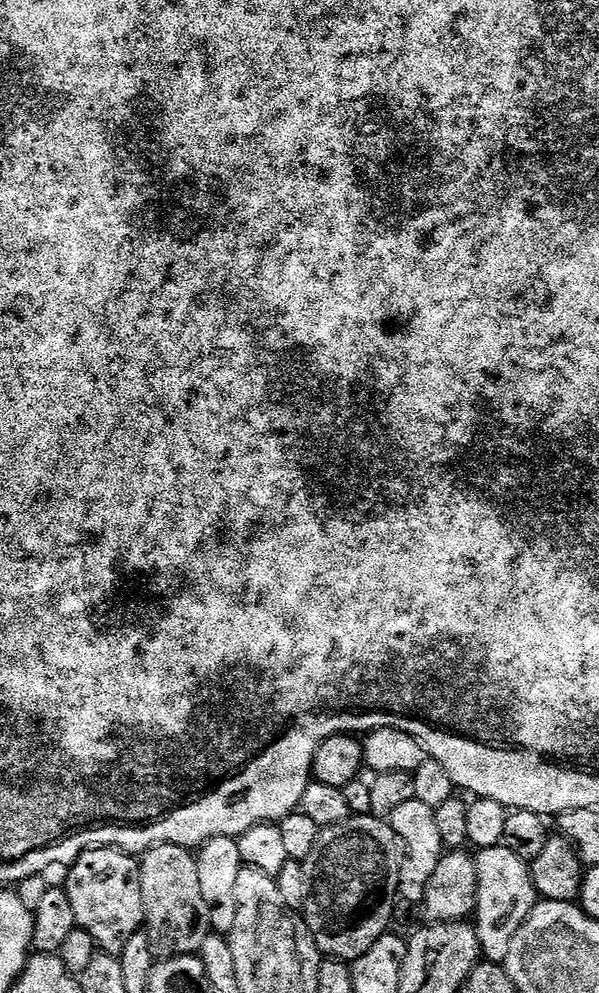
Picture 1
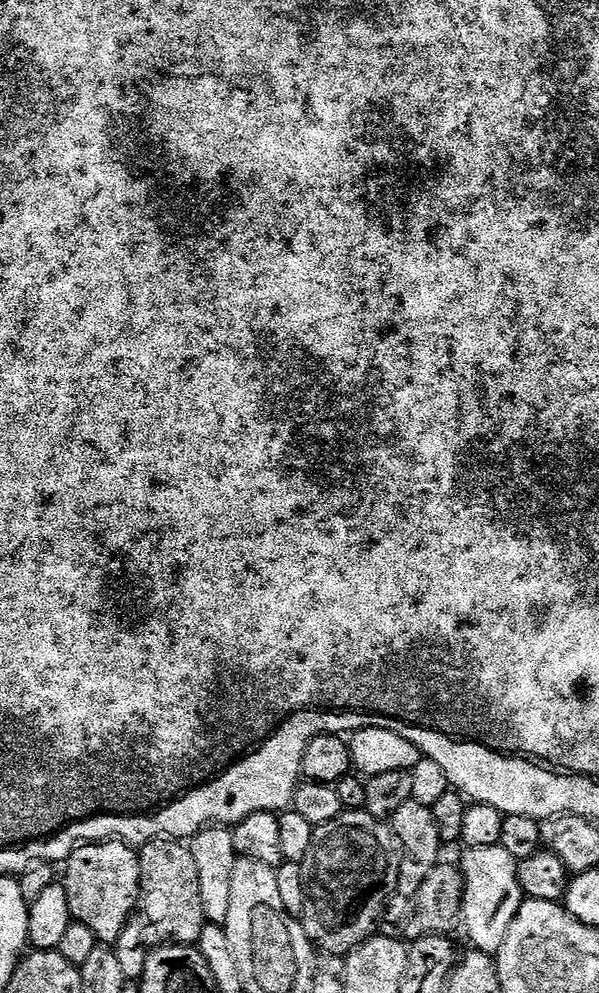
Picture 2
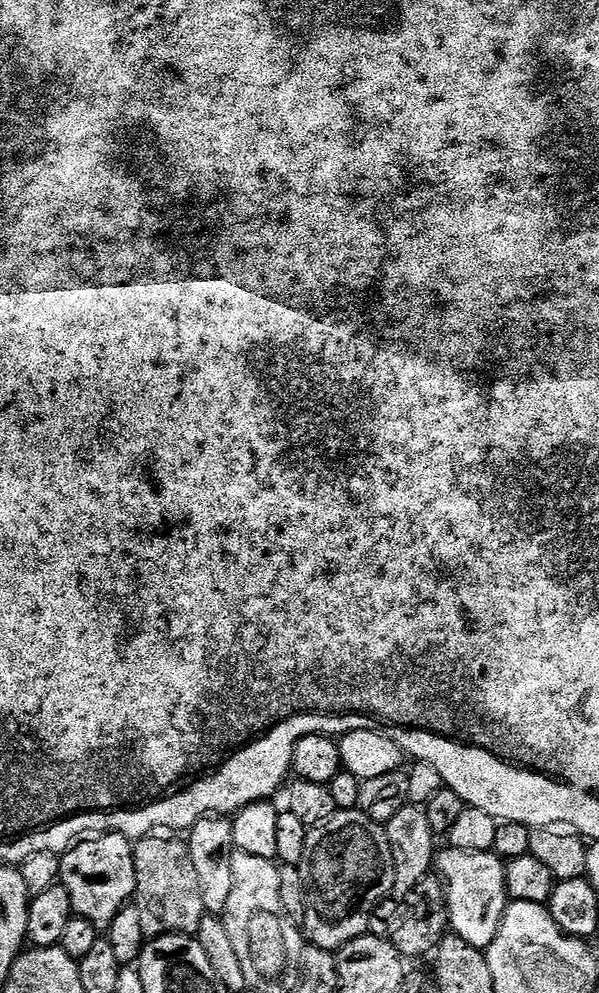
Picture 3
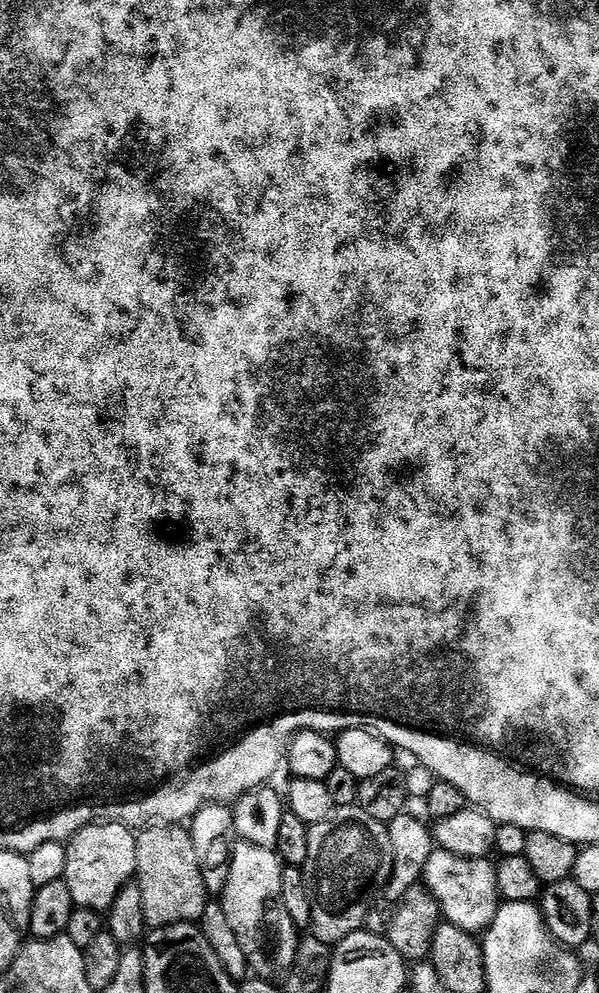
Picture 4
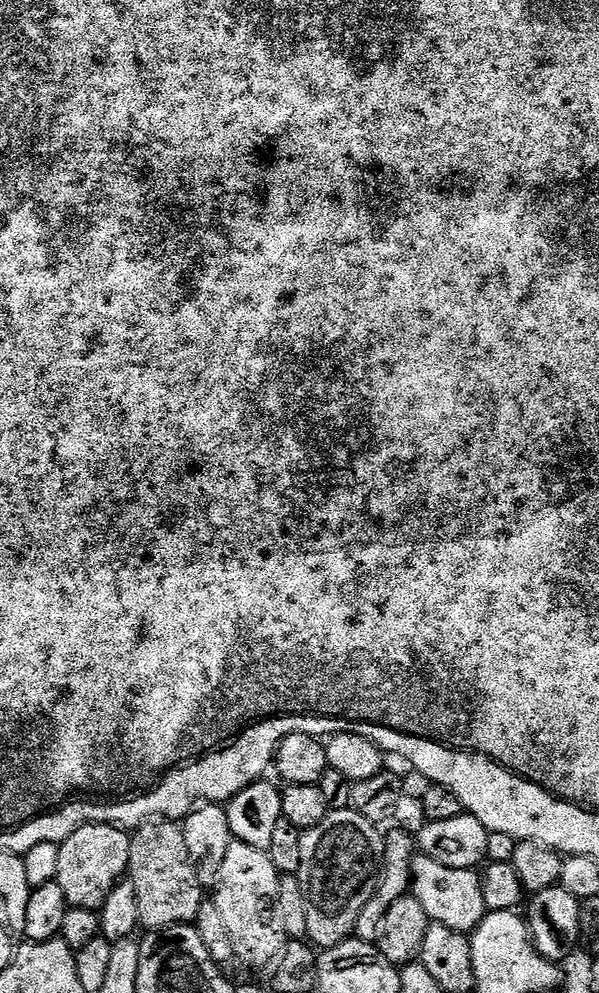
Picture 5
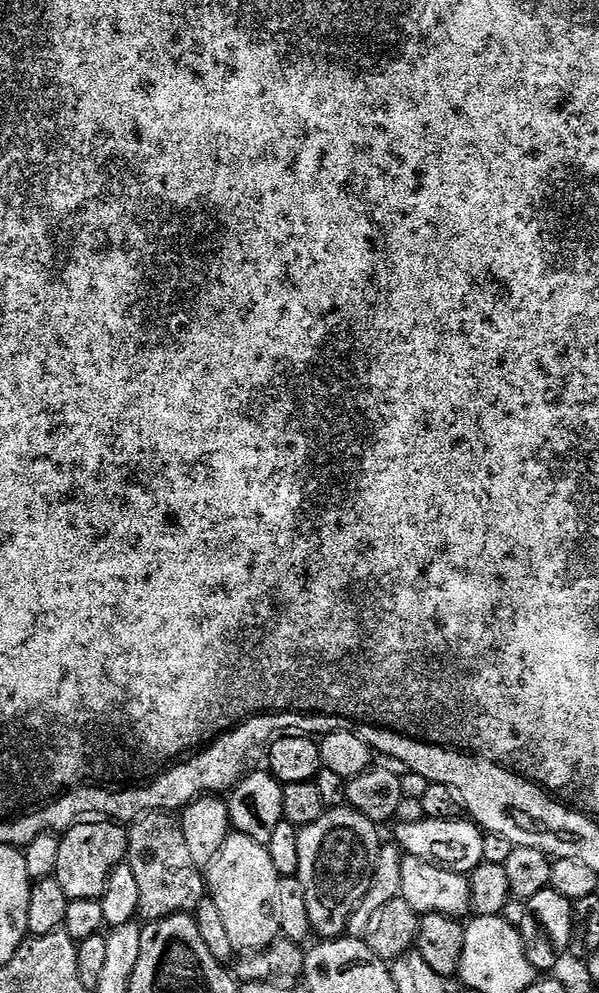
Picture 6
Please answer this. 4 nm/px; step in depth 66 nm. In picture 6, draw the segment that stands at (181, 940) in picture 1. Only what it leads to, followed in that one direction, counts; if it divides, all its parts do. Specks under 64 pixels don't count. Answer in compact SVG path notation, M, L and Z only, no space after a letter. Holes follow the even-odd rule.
M145 812L128 828L126 862L134 870L140 899L139 919L144 922L161 920L167 916L195 913L206 896L206 881L202 869L190 858L190 849L175 815Z

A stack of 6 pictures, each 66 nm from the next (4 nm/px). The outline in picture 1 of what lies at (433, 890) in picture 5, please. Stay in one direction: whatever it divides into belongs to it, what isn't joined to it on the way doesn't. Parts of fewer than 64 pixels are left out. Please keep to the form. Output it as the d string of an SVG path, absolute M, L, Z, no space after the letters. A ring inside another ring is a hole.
M503 846L481 848L475 853L475 858L478 866L478 894L474 927L480 951L485 961L503 965L506 954L510 954L510 942L514 942L514 934L518 934L532 913L532 908L538 903L530 864L518 858L514 850Z

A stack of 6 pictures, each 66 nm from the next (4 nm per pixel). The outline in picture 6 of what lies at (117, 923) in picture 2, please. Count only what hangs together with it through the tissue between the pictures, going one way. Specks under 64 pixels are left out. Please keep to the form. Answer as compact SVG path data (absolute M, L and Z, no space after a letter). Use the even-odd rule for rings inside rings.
M85 822L76 824L60 836L58 866L55 878L66 890L69 900L98 900L108 888L108 879L128 855L128 828L116 822Z

